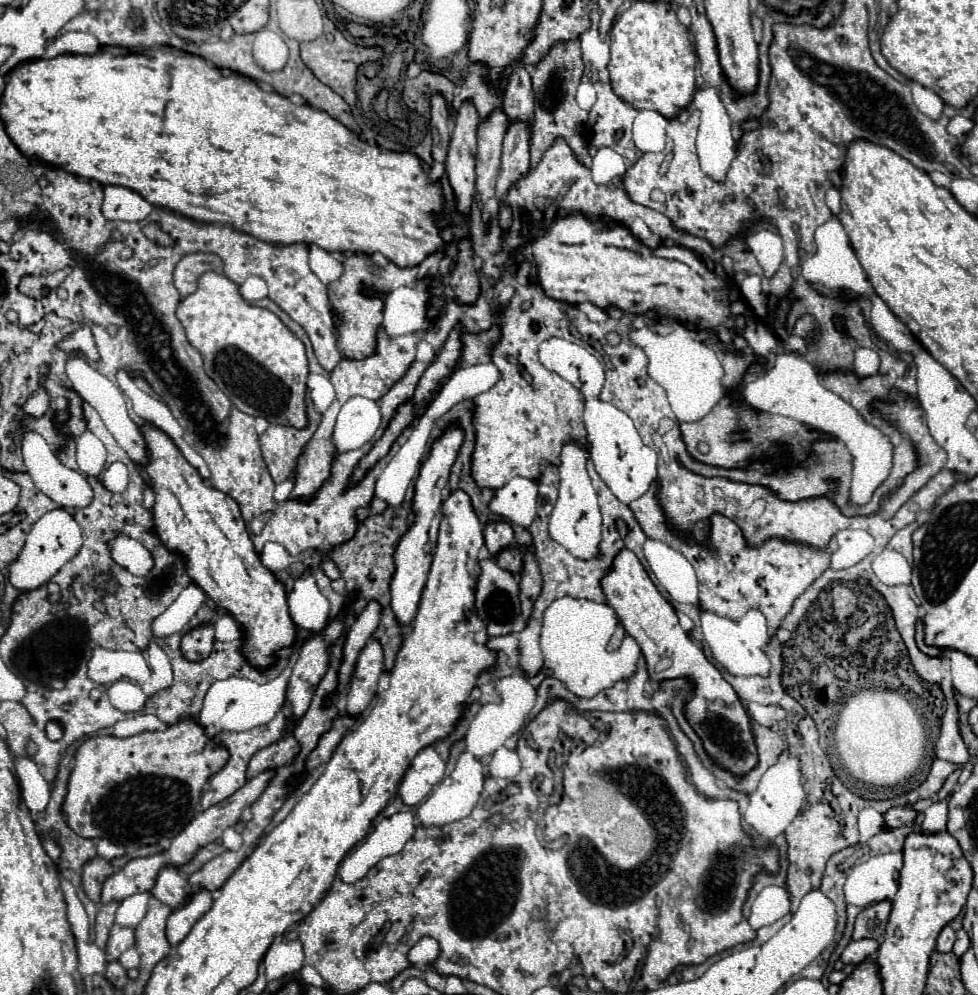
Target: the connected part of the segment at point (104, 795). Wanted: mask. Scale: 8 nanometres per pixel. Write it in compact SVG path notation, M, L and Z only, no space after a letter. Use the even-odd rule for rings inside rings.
M185 717L185 719L177 721L175 725L169 725L165 731L147 731L147 733L139 733L139 735L133 735L133 737L127 737L127 739L91 737L75 753L75 767L71 771L69 791L67 791L67 797L65 797L65 803L63 803L63 813L67 817L67 825L81 837L87 837L87 839L103 837L103 839L111 839L111 841L115 841L115 843L119 843L123 847L129 847L129 845L153 845L153 843L157 843L155 839L173 839L177 833L181 833L185 829L185 825L189 821L195 819L195 811L199 809L199 799L201 799L203 785L211 779L211 775L221 771L223 765L227 765L227 761L229 761L229 751L221 743L211 739L205 733L205 729L193 717Z

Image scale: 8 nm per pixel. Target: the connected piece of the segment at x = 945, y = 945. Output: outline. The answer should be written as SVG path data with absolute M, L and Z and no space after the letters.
M947 925L947 927L943 927L943 931L939 933L937 951L939 951L939 953L949 953L949 951L953 949L953 943L955 943L955 931Z

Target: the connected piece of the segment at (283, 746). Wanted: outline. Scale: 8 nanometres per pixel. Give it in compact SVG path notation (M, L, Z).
M283 737L277 743L261 749L259 753L253 755L253 759L247 767L247 777L253 779L263 771L291 765L295 761L295 757L299 755L299 751L301 751L301 745L295 737Z

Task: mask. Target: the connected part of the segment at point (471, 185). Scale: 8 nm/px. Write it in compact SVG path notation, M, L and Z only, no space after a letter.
M463 101L455 115L455 129L445 159L447 175L455 191L457 209L467 213L475 193L475 153L477 153L479 113L471 101Z

